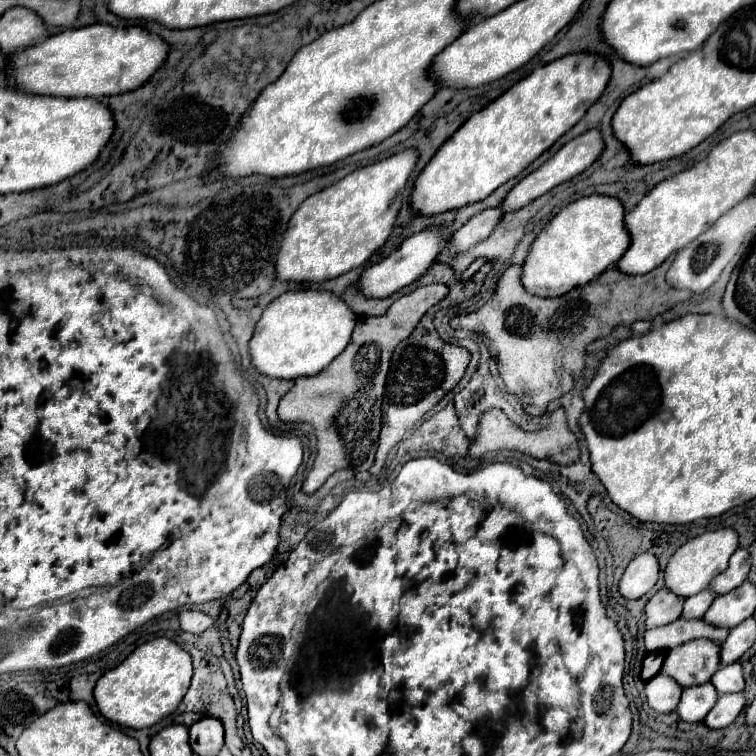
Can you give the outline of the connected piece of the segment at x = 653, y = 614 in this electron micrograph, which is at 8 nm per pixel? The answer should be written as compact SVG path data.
M663 588L659 590L645 606L647 614L647 628L657 628L663 624L669 624L681 616L683 610L683 596L675 596L671 590Z

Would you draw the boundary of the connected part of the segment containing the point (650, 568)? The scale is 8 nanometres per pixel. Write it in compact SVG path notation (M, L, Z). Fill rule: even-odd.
M643 552L629 562L629 566L619 582L619 592L625 598L641 598L655 586L657 578L659 578L657 558L649 552Z

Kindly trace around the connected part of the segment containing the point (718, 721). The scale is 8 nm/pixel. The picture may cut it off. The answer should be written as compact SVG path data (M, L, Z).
M733 692L733 694L723 694L719 696L717 704L711 708L711 712L705 716L705 724L709 728L725 728L729 726L745 708L745 694L743 692Z

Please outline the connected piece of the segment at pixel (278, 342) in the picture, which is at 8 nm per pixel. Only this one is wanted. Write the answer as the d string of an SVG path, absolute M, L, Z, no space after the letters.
M285 292L265 308L259 324L255 326L249 344L251 364L259 374L279 380L315 376L345 350L353 328L355 314L341 298L333 296L331 292Z

